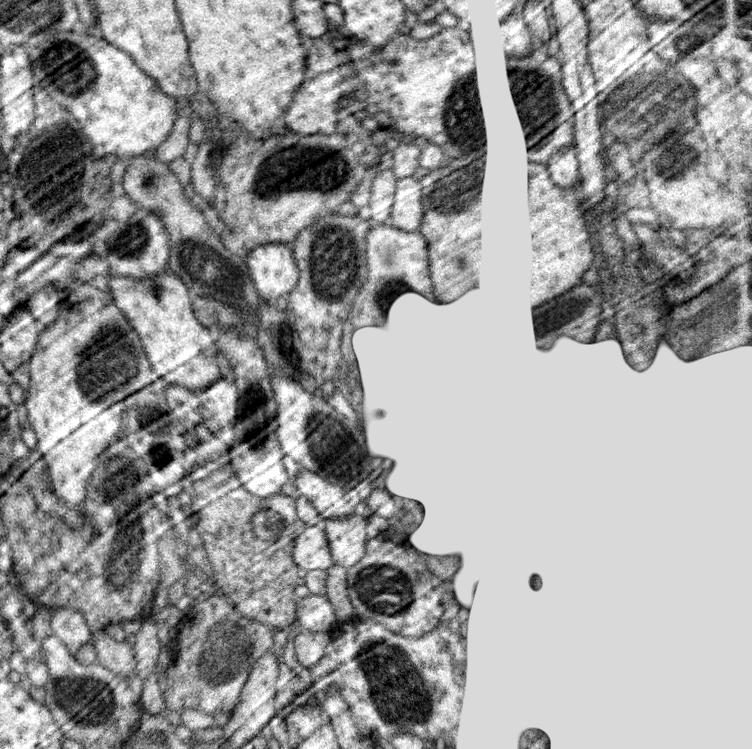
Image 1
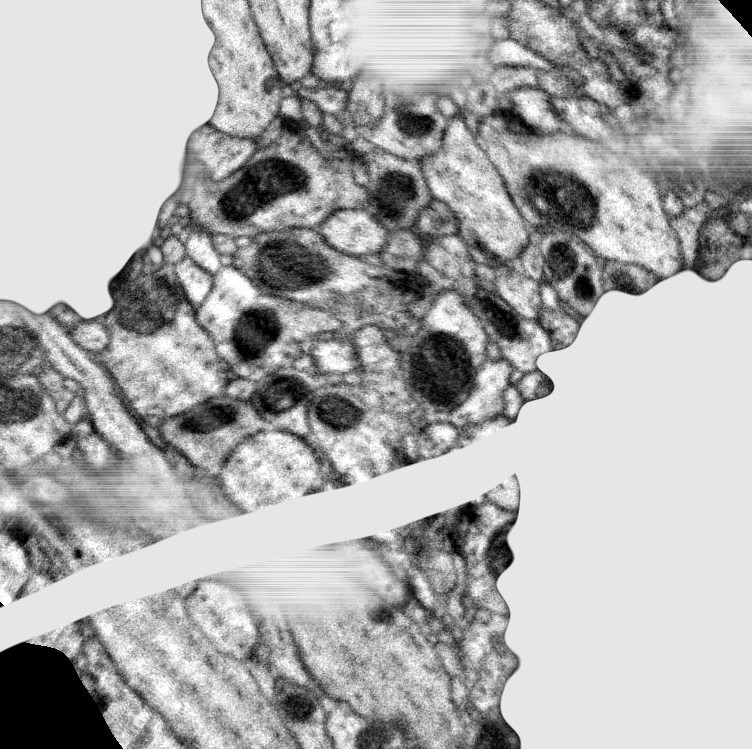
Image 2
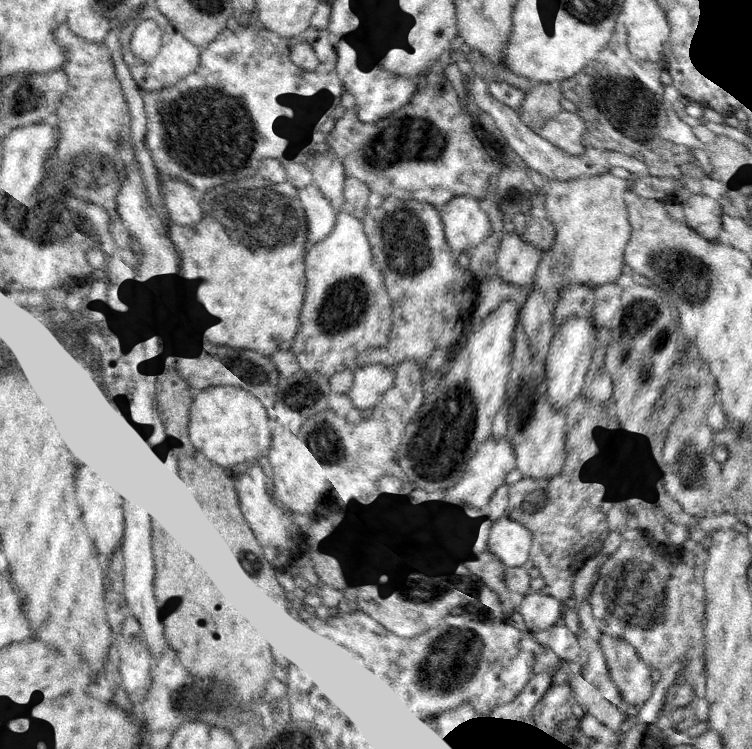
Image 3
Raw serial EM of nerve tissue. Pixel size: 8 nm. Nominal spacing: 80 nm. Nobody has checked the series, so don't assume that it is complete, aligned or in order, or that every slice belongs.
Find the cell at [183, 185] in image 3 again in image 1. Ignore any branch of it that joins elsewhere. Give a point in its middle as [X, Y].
[563, 164]

